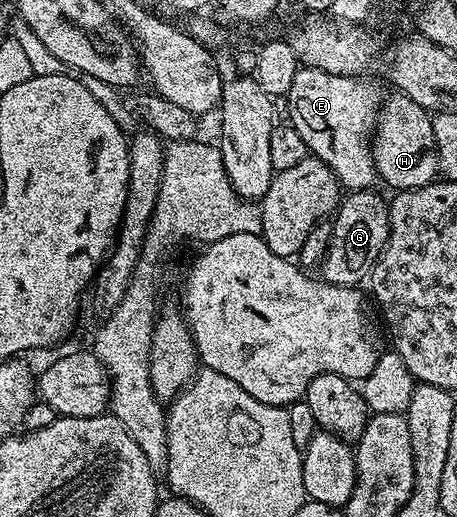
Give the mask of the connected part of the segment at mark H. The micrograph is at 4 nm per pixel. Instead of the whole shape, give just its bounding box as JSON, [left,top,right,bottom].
[372,93,440,191]

